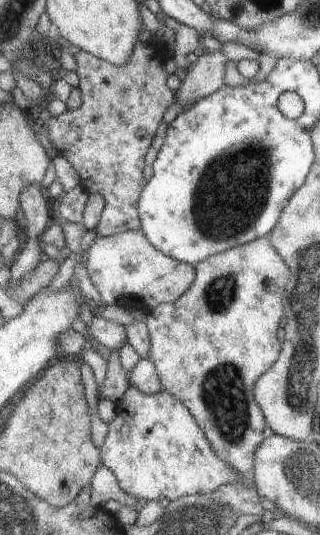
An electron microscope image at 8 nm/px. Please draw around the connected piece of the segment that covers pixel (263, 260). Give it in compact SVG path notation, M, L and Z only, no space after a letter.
M259 237L255 239L255 241L241 245L241 247L229 249L229 251L225 251L225 253L217 253L217 255L213 255L208 259L201 261L194 267L196 270L196 279L186 293L183 293L183 295L181 295L173 304L157 305L157 307L147 312L145 323L149 331L151 347L151 349L149 349L148 361L151 361L151 363L155 365L163 390L172 397L175 397L178 401L181 401L181 403L189 409L189 412L193 415L195 421L197 421L197 425L201 427L201 431L203 431L203 434L207 437L207 441L211 443L211 449L215 449L215 455L217 455L219 459L227 461L227 463L239 473L239 481L237 481L237 483L221 485L217 491L212 493L215 503L219 503L219 505L223 505L223 507L231 507L231 511L238 517L243 514L253 514L261 517L263 513L265 513L265 509L263 509L260 503L262 499L256 493L256 488L253 487L253 453L255 453L257 445L264 439L263 431L266 422L261 409L259 409L255 402L253 387L259 380L259 377L261 377L263 373L267 373L271 368L271 365L277 361L277 357L279 357L282 347L279 329L281 320L283 319L283 289L285 289L285 285L288 285L289 267L285 265L283 259L281 259L275 252L275 249L271 247L268 237Z

